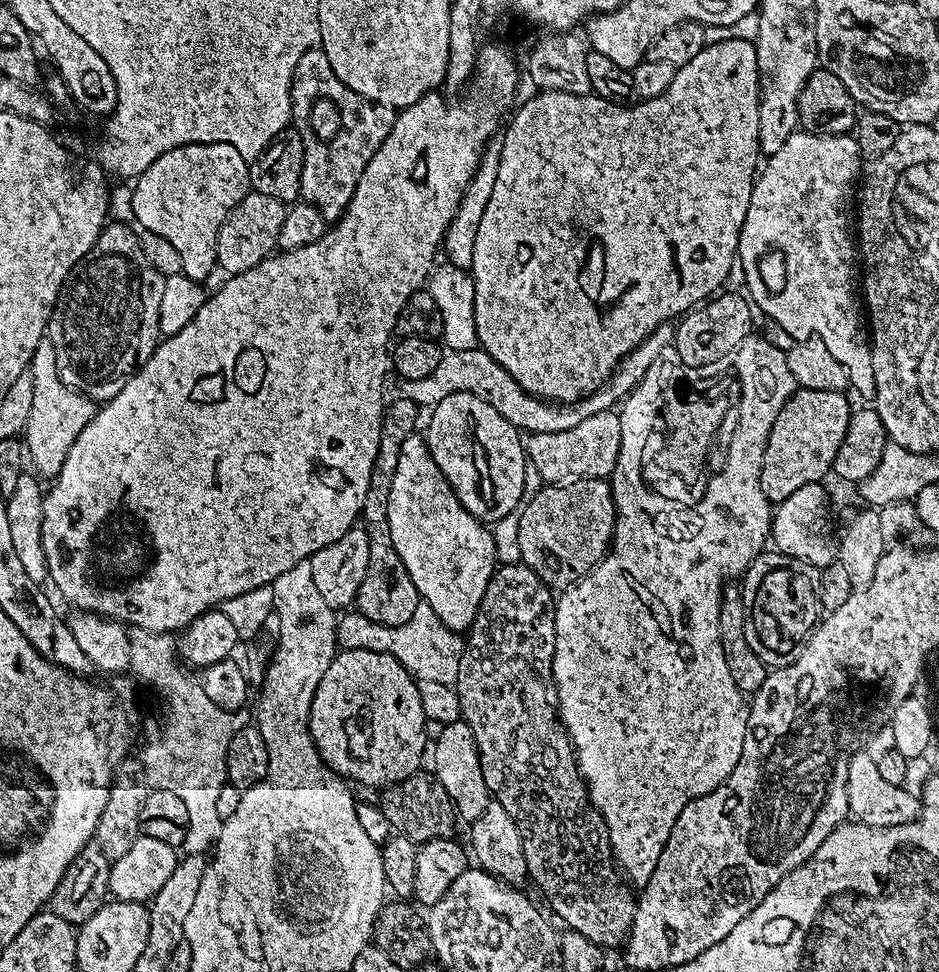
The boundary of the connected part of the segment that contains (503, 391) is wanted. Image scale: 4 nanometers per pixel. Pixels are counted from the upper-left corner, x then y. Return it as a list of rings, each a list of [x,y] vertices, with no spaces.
[[[475,347],[467,348],[461,352],[448,352],[444,357],[442,366],[429,374],[427,378],[412,380],[403,372],[393,371],[386,380],[386,388],[393,392],[396,400],[405,400],[422,410],[434,410],[454,398],[473,396],[478,402],[486,402],[494,414],[510,428],[516,429],[521,434],[527,434],[536,424],[538,409],[506,380],[500,371],[485,358]]]

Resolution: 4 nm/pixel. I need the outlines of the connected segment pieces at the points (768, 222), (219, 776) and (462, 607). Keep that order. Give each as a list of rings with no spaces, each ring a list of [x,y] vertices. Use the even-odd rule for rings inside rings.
[[[799,126],[792,129],[790,134],[786,134],[786,142],[782,142],[782,146],[780,149],[774,153],[774,155],[767,157],[763,161],[762,167],[757,171],[756,181],[754,182],[754,186],[752,187],[752,201],[748,203],[748,209],[746,210],[746,214],[744,215],[744,221],[742,222],[742,230],[740,231],[740,255],[738,257],[739,267],[742,269],[742,276],[744,272],[744,280],[748,283],[748,288],[746,287],[746,292],[749,297],[753,301],[756,301],[758,306],[762,308],[765,312],[767,319],[771,321],[773,324],[776,323],[778,327],[781,328],[782,331],[785,332],[786,335],[789,336],[790,339],[796,340],[795,343],[797,345],[802,344],[821,344],[822,346],[830,346],[830,350],[834,350],[834,354],[838,356],[848,366],[851,368],[851,372],[856,379],[857,385],[861,389],[868,390],[872,387],[872,368],[868,365],[868,349],[870,347],[869,337],[866,335],[865,325],[862,323],[860,325],[860,320],[856,317],[856,304],[858,308],[858,277],[861,275],[862,269],[860,267],[860,258],[858,255],[858,240],[854,235],[854,184],[851,184],[852,175],[856,172],[856,167],[861,167],[862,161],[860,155],[858,154],[858,146],[856,145],[856,137],[852,132],[846,133],[814,133],[813,130],[806,130]]]
[[[139,623],[123,625],[123,634],[130,646],[129,669],[141,685],[156,690],[166,706],[160,736],[143,747],[144,768],[139,769],[140,777],[145,793],[174,794],[182,802],[182,810],[186,810],[186,841],[200,846],[203,840],[211,841],[216,831],[218,821],[212,803],[224,779],[226,742],[247,724],[248,716],[245,711],[224,713],[211,704],[199,681],[179,669],[174,659],[172,634],[156,634],[148,629],[151,627],[147,623]]]
[[[423,447],[408,448],[398,462],[388,499],[388,529],[419,599],[431,602],[445,618],[471,617],[490,579],[488,546],[448,497]]]

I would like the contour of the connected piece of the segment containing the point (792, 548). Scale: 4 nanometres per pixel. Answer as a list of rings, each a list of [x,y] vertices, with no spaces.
[[[816,482],[798,486],[798,490],[794,490],[794,494],[786,498],[786,502],[774,509],[774,515],[770,520],[771,547],[786,558],[813,564],[817,570],[830,566],[830,562],[837,560],[840,555],[838,532],[830,519],[828,496],[819,488],[820,486]]]

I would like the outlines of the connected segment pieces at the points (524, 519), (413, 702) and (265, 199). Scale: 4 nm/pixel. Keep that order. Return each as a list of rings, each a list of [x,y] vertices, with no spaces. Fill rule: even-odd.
[[[585,478],[571,482],[552,482],[547,486],[544,486],[548,488],[540,488],[533,494],[533,496],[531,493],[531,495],[525,499],[518,513],[518,546],[520,547],[520,559],[523,567],[526,569],[527,575],[531,576],[541,588],[547,590],[549,593],[557,594],[556,592],[560,592],[559,594],[571,594],[575,592],[584,581],[592,579],[597,572],[601,571],[601,569],[605,567],[606,561],[609,557],[617,551],[619,535],[618,494],[613,488],[613,485],[611,488],[608,484],[611,483],[604,478]]]
[[[345,651],[338,657],[316,679],[304,703],[305,744],[311,750],[312,757],[327,776],[361,793],[391,794],[422,775],[422,754],[430,742],[427,724],[417,689],[408,677],[402,675],[389,660],[361,652]]]
[[[249,191],[242,198],[242,202],[238,202],[234,210],[230,210],[226,218],[220,220],[220,225],[212,233],[212,254],[215,267],[220,267],[228,278],[246,276],[250,272],[257,271],[265,263],[264,255],[267,257],[271,253],[272,243],[282,226],[285,215],[286,208],[281,201],[270,198],[265,192]]]

